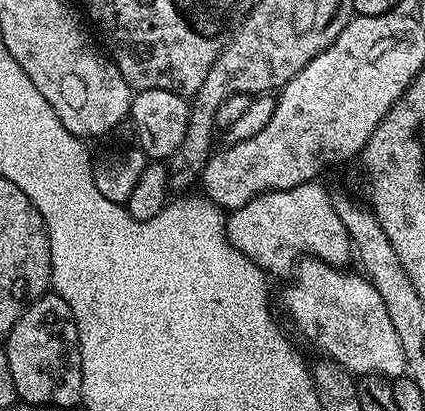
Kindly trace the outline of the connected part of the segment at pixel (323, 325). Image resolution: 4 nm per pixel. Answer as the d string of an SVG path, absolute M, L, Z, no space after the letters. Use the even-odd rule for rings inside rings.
M307 256L296 263L290 278L292 283L284 290L284 306L288 309L297 332L320 353L317 355L338 363L353 376L385 374L391 379L401 377L406 371L406 356L402 353L398 332L394 332L394 324L386 313L386 304L382 304L382 296L378 296L374 284L367 277L359 273L347 274L348 272L347 269Z

